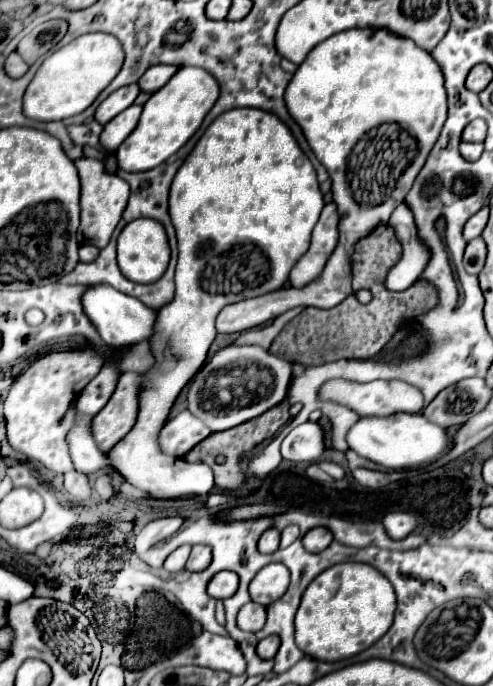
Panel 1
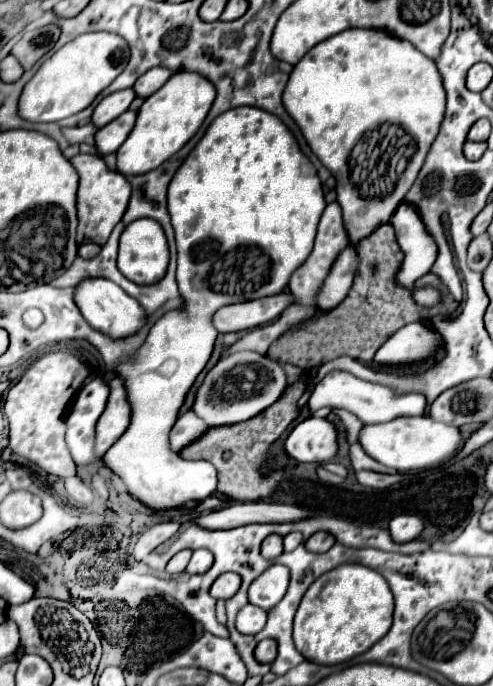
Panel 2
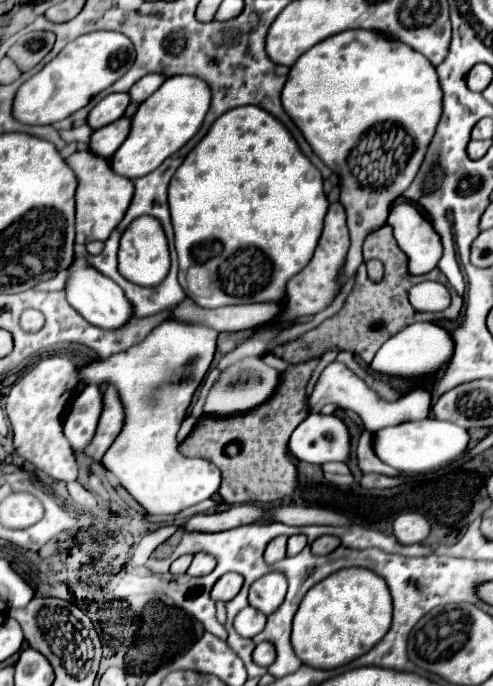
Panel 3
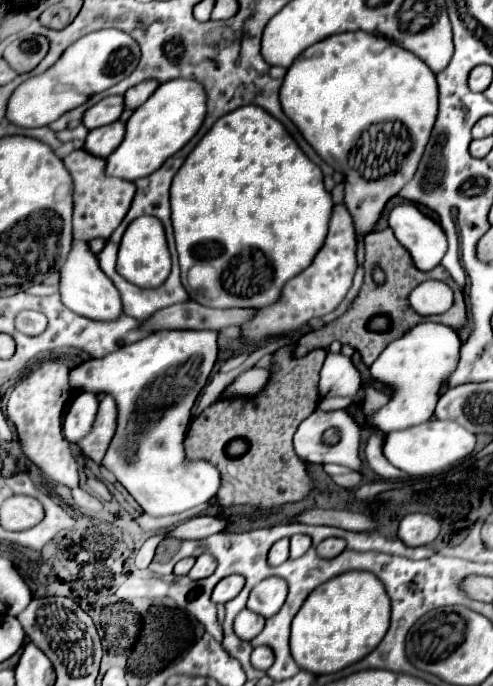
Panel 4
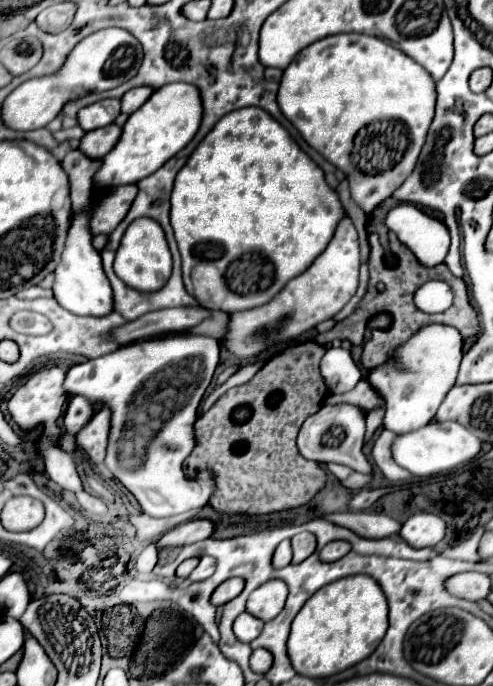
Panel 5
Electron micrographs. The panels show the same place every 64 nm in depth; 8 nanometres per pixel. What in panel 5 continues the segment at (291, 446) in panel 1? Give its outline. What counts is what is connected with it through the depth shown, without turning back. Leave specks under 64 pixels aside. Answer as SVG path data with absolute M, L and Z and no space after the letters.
M334 404L334 406L322 406L316 414L312 414L298 434L298 450L304 458L328 464L338 462L354 468L362 474L372 474L372 464L362 454L364 444L364 432L366 432L366 414L360 406L354 404Z

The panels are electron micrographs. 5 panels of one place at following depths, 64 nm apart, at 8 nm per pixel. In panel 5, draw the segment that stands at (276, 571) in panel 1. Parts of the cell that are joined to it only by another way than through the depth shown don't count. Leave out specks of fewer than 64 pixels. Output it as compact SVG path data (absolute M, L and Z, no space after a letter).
M270 580L268 584L262 584L250 594L246 602L246 612L250 612L258 620L270 622L284 608L286 596L288 596L286 584L282 580Z

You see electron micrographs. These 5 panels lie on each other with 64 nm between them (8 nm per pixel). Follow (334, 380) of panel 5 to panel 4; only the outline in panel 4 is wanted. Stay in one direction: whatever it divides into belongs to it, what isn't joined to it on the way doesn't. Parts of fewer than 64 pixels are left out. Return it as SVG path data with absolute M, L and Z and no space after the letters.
M328 352L320 372L320 396L354 396L362 386L361 375L342 352Z

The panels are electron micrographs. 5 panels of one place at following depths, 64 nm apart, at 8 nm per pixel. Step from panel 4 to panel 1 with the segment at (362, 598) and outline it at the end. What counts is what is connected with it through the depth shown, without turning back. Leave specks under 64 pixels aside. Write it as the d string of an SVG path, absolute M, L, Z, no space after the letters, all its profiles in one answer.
M344 562L318 574L306 588L296 614L296 644L306 656L324 662L350 658L376 640L392 626L396 596L392 584L368 564Z

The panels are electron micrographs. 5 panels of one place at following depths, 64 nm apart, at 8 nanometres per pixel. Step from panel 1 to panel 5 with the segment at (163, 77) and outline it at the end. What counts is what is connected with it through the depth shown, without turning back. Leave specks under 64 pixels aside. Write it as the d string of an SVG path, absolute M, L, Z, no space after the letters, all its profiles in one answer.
M142 86L142 88L132 88L132 90L128 90L124 96L122 96L122 114L132 114L132 112L136 112L148 98L150 98L150 94L152 94L154 90L152 88L146 88L146 86Z

